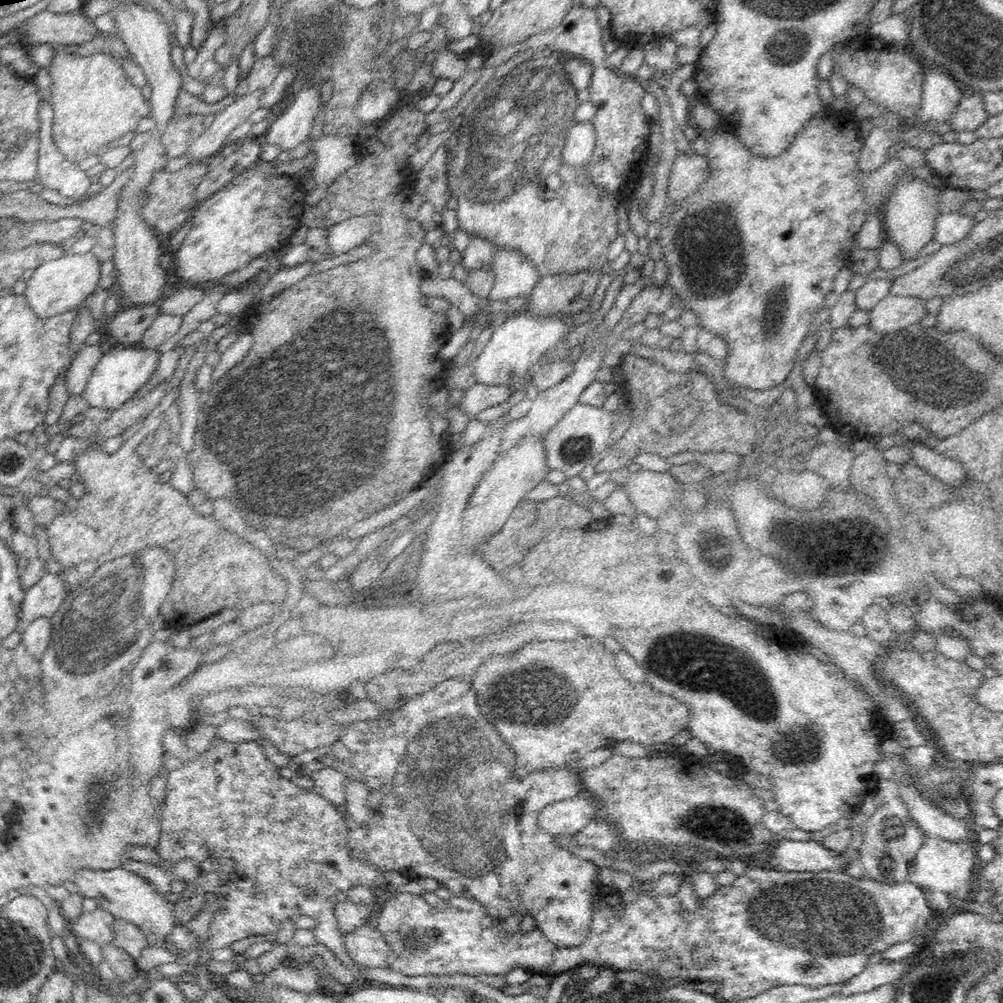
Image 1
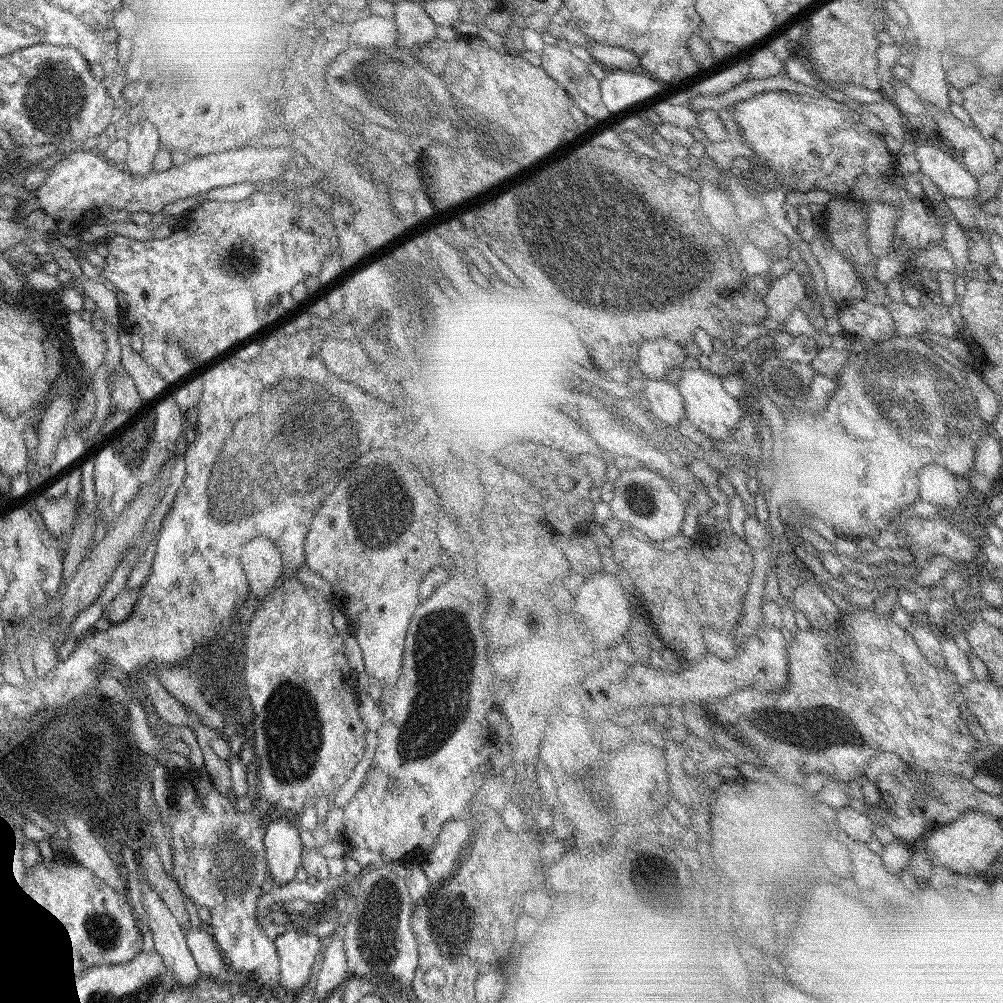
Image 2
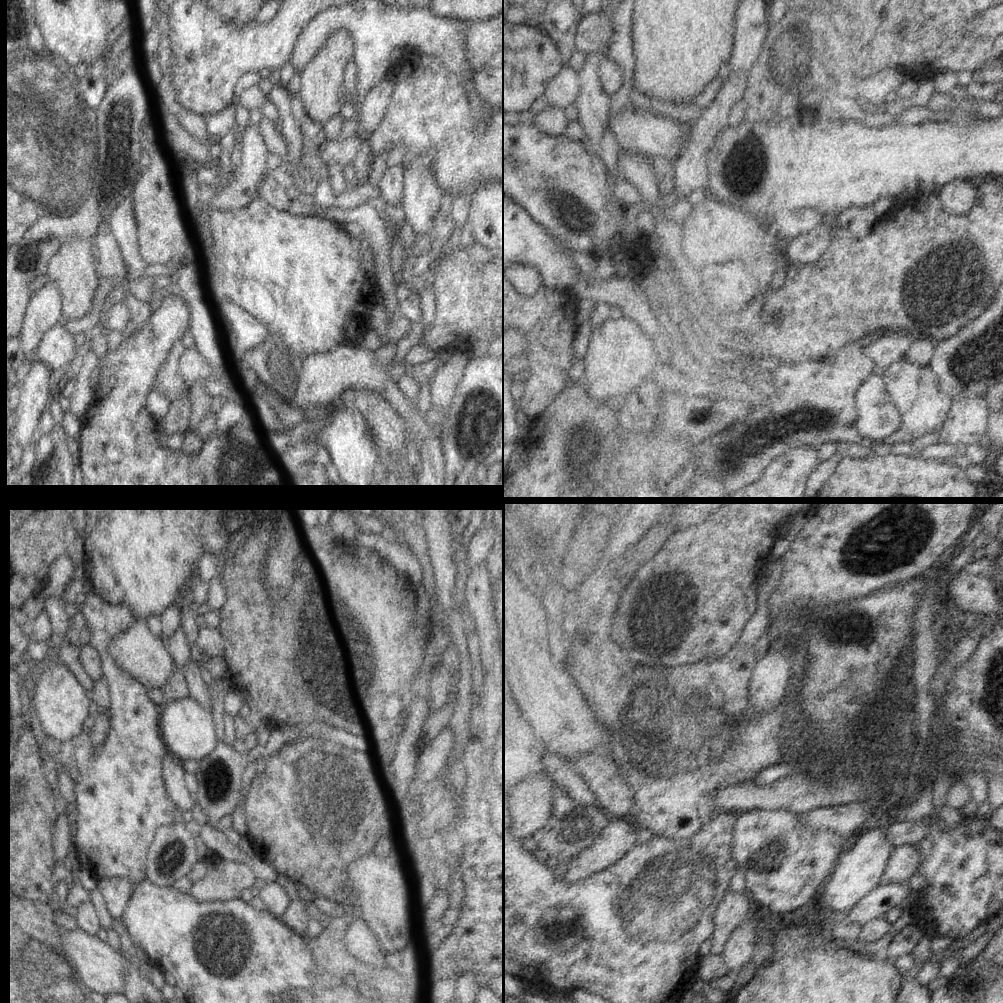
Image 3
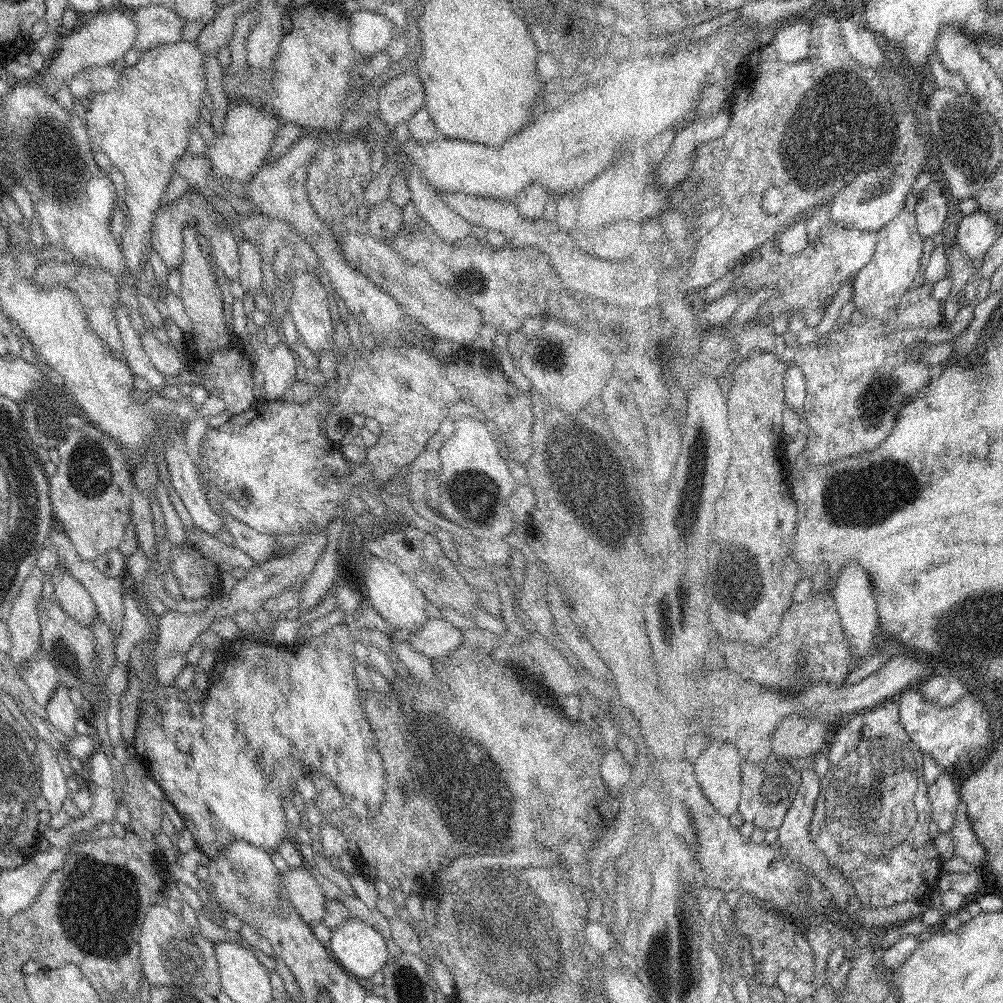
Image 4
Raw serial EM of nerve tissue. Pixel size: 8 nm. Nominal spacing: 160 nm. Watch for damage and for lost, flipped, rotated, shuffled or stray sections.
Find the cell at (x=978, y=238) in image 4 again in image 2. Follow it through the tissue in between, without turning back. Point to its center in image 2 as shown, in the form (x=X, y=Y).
(x=282, y=843)

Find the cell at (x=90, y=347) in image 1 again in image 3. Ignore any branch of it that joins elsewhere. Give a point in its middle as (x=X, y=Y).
(x=181, y=798)

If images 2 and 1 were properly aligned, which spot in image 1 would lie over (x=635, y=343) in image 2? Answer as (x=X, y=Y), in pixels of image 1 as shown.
(x=412, y=427)

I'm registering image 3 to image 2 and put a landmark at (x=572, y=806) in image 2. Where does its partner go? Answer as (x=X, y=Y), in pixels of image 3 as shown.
(x=757, y=267)

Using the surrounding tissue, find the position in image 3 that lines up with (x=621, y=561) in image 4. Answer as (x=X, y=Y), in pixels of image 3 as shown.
(x=560, y=549)

